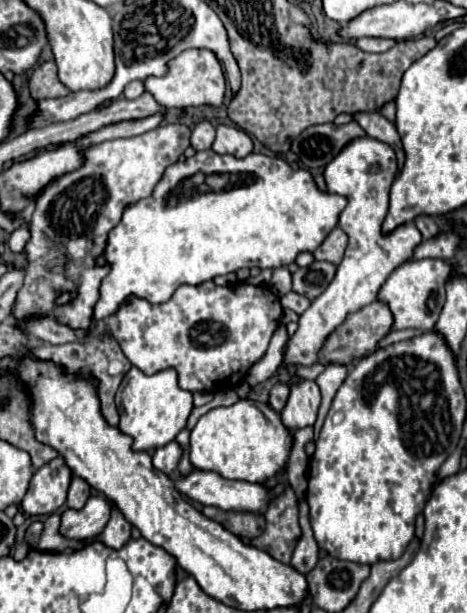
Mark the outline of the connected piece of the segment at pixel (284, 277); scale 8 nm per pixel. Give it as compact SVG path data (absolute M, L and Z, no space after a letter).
M275 268L271 276L271 286L279 292L279 296L291 292L291 272L287 268Z

